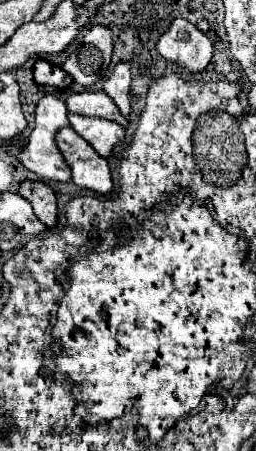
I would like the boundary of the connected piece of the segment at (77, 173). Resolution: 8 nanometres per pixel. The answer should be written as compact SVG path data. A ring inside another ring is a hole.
M63 128L55 140L65 156L65 162L71 166L73 182L77 186L95 190L99 194L113 192L113 178L107 160L97 156L97 152L93 152L93 148L89 148L89 144L77 136L77 132Z

